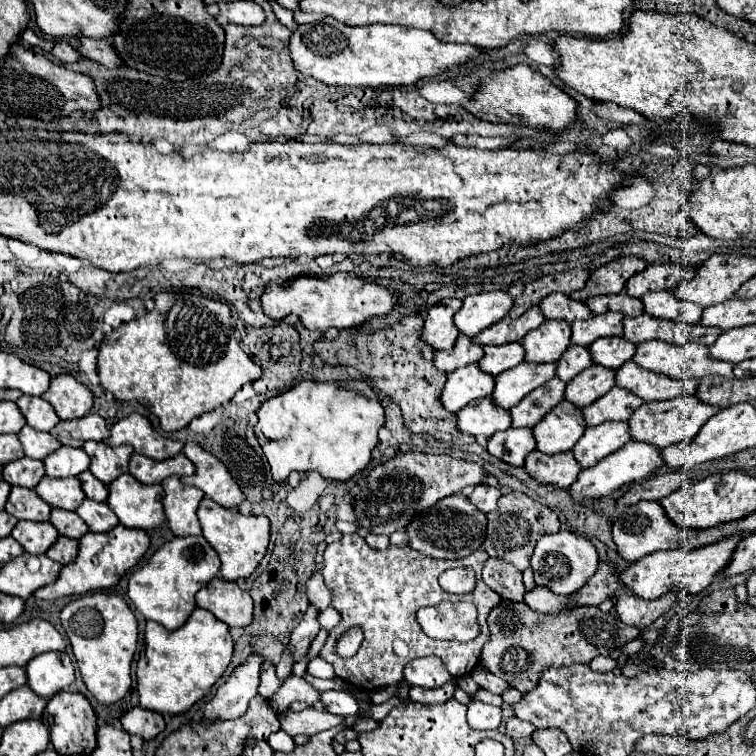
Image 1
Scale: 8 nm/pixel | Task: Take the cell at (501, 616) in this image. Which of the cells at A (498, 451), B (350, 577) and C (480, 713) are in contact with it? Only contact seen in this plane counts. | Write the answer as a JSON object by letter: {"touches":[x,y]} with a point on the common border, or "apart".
{"A":"apart","B":{"touches":[488,630]},"C":"apart"}

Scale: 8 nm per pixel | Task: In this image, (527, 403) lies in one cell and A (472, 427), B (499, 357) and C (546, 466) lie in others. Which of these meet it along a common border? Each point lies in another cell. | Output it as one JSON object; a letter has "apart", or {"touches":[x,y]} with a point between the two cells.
{"A":{"touches":[511,417]},"B":"apart","C":"apart"}

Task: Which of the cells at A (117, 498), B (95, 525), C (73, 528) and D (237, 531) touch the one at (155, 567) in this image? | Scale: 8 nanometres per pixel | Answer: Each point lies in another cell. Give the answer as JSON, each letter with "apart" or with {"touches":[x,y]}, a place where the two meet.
{"A":"apart","B":"apart","C":"apart","D":{"touches":[215,551]}}

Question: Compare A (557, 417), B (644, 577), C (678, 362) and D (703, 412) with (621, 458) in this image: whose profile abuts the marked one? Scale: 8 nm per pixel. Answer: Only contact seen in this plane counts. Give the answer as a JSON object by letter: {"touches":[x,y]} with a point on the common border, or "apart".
{"A":"apart","B":"apart","C":"apart","D":{"touches":[648,442]}}

